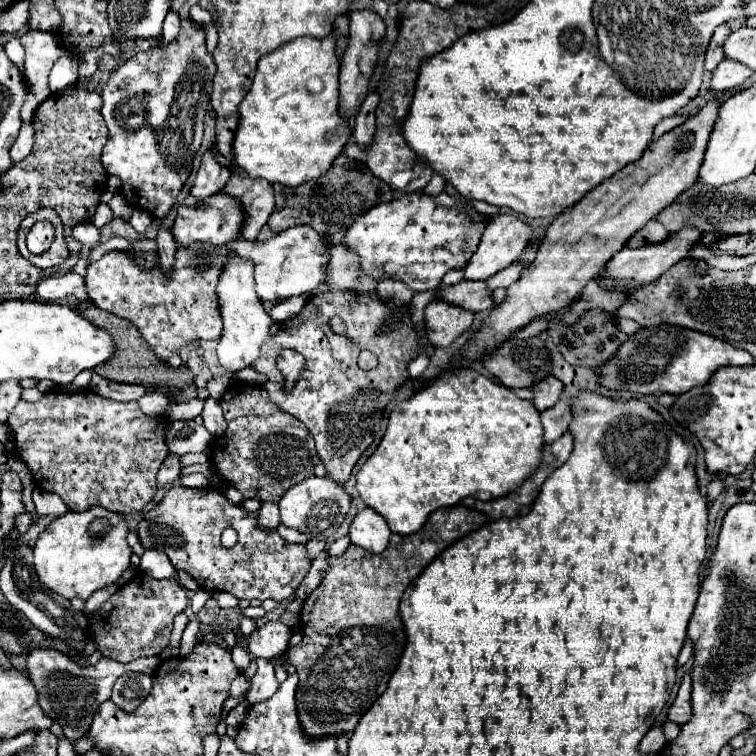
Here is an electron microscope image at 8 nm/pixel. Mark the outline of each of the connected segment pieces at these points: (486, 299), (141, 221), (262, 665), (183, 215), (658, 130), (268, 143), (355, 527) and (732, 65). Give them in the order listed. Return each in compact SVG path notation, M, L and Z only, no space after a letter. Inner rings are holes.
M461 280L459 284L445 288L441 298L449 304L455 304L459 308L473 310L473 312L489 310L495 304L493 292L485 286L485 282L469 282L469 280Z
M135 210L133 216L131 216L131 226L139 232L139 234L145 234L145 230L151 226L153 222L153 216L145 210Z
M257 658L257 666L259 668L257 668L257 674L253 676L251 690L247 692L247 700L251 704L269 700L275 694L275 690L279 688L279 682L275 678L275 670L273 670L271 662L265 658Z
M219 192L219 194L211 196L205 202L197 202L189 194L185 198L185 202L181 204L181 208L177 210L175 226L173 226L171 232L173 232L173 238L181 246L189 246L191 242L209 242L209 244L221 246L221 244L227 244L227 242L239 238L241 222L243 222L243 208L241 208L241 204L235 198L227 196L225 192Z
M677 114L677 116L669 116L669 118L665 118L665 120L661 120L657 126L655 126L655 140L657 138L661 138L665 132L669 132L669 130L673 130L673 128L677 128L679 124L683 124L685 120L689 118L689 114Z
M339 16L329 36L289 40L257 62L253 86L239 106L241 120L233 142L235 162L251 178L299 186L325 174L343 152L353 130L337 114L341 66L337 38L347 34L347 24L347 16Z
M373 508L361 510L349 528L351 542L373 554L381 554L387 548L389 536L391 536L391 530L385 518L381 518L381 514L377 514Z
M723 60L711 78L711 86L713 90L733 90L739 88L749 76L753 76L753 68L749 66L741 66L741 62L733 62L733 60Z

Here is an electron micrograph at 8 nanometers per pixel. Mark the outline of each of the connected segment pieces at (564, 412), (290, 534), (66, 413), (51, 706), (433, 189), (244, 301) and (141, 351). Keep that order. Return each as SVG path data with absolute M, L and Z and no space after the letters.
M559 400L553 408L541 412L541 422L543 422L543 438L545 442L555 442L567 432L567 426L571 422L571 400Z
M277 526L277 532L287 540L287 542L301 542L301 544L305 544L305 542L309 542L309 536L307 534L301 534L301 532L297 532L297 530L291 530L289 526L285 528L285 526Z
M81 390L49 392L39 402L21 400L7 422L15 432L17 456L29 466L37 486L61 496L69 510L83 512L93 506L103 506L111 512L131 514L143 510L153 500L157 492L157 470L169 456L163 415L149 416L141 412L137 402L113 402L91 390Z
M41 648L33 650L27 656L27 674L33 680L33 684L37 686L41 708L55 722L59 722L61 728L65 728L65 730L71 728L71 742L77 742L79 738L87 736L89 726L91 726L91 718L95 716L99 704L109 700L111 688L119 676L123 676L125 672L133 672L133 670L153 674L157 670L157 666L159 666L159 658L139 658L139 660L133 660L129 664L101 658L95 666L83 668L83 666L75 664L73 660L69 660L69 656L63 652L41 650Z
M433 172L433 178L431 178L431 182L425 186L425 194L431 194L431 196L435 196L435 194L439 194L441 190L443 190L443 186L445 186L445 178L441 178L439 174L435 174Z
M231 256L221 272L219 284L217 284L217 300L223 320L223 336L217 344L217 356L221 366L235 374L241 368L251 366L253 360L259 358L261 344L269 338L269 328L273 324L271 316L263 310L261 300L257 298L255 286L253 286L253 262Z
M83 302L77 306L79 314L83 314L84 318L87 318L89 322L93 322L95 326L99 328L105 328L115 344L117 344L117 352L111 360L107 360L105 364L97 366L95 372L103 378L109 378L109 380L115 380L115 382L123 382L123 384L139 384L139 386L165 386L167 390L171 390L169 394L173 394L171 402L175 404L181 404L181 402L189 402L197 396L197 390L195 390L195 382L193 382L193 374L191 370L181 364L179 368L173 368L169 366L167 362L161 362L157 356L153 356L153 350L149 350L149 344L143 342L139 330L129 322L129 320L123 320L119 316L113 316L101 308L97 308L95 304L91 302Z

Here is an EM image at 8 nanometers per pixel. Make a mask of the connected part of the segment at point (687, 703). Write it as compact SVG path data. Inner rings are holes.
M685 674L683 676L683 682L679 686L679 692L677 692L677 698L673 702L673 706L669 708L669 714L667 718L671 722L677 722L677 724L685 724L691 720L691 674Z

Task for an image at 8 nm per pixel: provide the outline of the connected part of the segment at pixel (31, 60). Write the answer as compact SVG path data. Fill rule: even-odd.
M27 30L25 34L21 34L19 40L27 54L25 76L31 82L37 102L43 102L49 96L49 88L47 88L49 70L63 56L65 50L61 50L61 42L57 42L57 34L53 32Z

